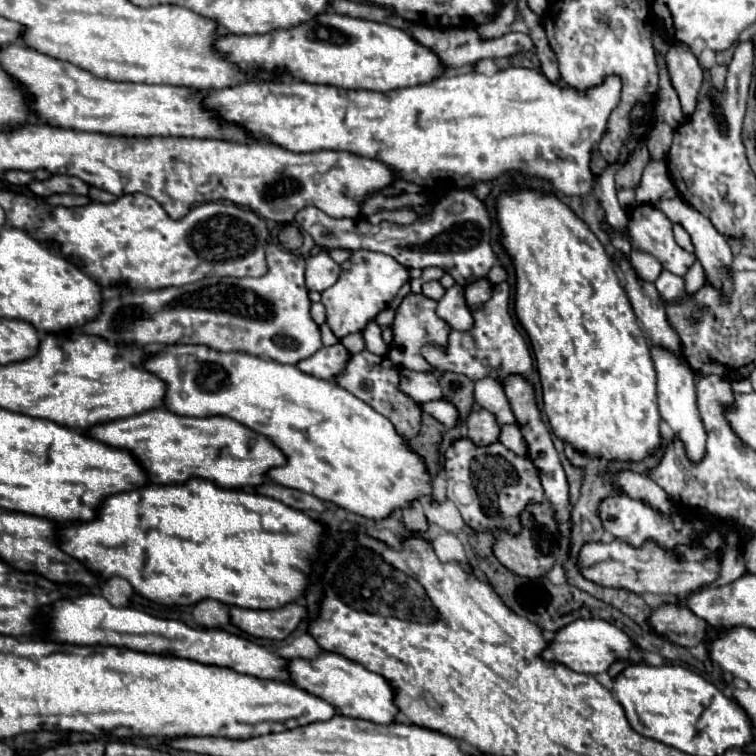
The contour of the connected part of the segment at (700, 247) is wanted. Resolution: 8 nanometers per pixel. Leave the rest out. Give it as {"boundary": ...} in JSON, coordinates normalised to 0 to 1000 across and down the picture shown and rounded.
{"boundary":[[[877,258],[877,261],[869,263],[866,274],[869,274],[888,295],[901,298],[901,300],[911,308],[911,313],[914,313],[914,319],[917,319],[917,327],[919,327],[919,337],[922,337],[922,343],[927,345],[935,369],[938,369],[940,374],[946,374],[946,380],[951,380],[951,382],[956,382],[959,388],[964,388],[964,385],[967,385],[967,372],[962,369],[964,353],[962,353],[962,356],[956,356],[956,353],[967,348],[970,335],[967,335],[967,327],[964,327],[962,316],[943,300],[943,295],[940,295],[933,284],[927,284],[914,269],[909,269],[909,266],[901,263],[898,258],[893,258],[893,261],[880,261],[880,258]]]}

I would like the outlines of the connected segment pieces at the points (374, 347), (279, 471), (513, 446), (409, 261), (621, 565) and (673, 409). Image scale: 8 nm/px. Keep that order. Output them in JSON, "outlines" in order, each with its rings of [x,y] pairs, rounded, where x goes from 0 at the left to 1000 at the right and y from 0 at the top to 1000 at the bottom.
{"outlines":[[[[491,425],[491,427],[483,433],[480,446],[483,446],[483,456],[485,456],[485,462],[488,462],[491,467],[507,470],[507,472],[515,467],[515,456],[507,451],[504,435],[501,435],[501,430],[499,430],[496,425]]],[[[224,456],[197,470],[187,485],[221,509],[216,528],[221,544],[253,552],[295,549],[351,575],[380,604],[377,615],[356,620],[353,631],[361,639],[396,647],[488,687],[509,687],[522,671],[536,671],[549,657],[570,655],[567,626],[560,610],[533,586],[517,557],[440,504],[406,496],[390,483],[374,483],[329,467],[292,467],[271,456]]],[[[684,560],[676,562],[660,562],[663,573],[660,573],[660,586],[665,586],[673,597],[679,597],[687,604],[697,604],[697,589],[694,581],[689,575],[689,567]]],[[[618,250],[594,253],[570,282],[554,287],[544,298],[525,298],[507,292],[501,298],[478,290],[440,290],[419,274],[403,274],[390,284],[390,292],[414,313],[417,324],[427,332],[440,329],[485,329],[517,337],[522,345],[538,356],[565,356],[581,353],[594,361],[604,377],[618,380],[620,374],[639,369],[655,348],[655,335],[649,329],[649,290],[642,271],[623,258]]],[[[774,718],[763,734],[763,750],[776,769],[784,769],[795,776],[819,776],[843,787],[851,784],[872,784],[872,787],[893,787],[903,790],[911,782],[922,782],[933,771],[943,771],[951,761],[951,745],[946,739],[925,739],[925,734],[909,734],[903,745],[893,745],[888,734],[877,734],[872,724],[851,724],[851,729],[840,724],[829,724],[829,718]]],[[[858,456],[858,462],[861,462],[861,472],[866,480],[866,491],[869,491],[872,546],[888,562],[893,578],[903,581],[911,607],[925,610],[930,604],[930,597],[933,597],[935,575],[930,570],[930,560],[925,554],[922,536],[919,536],[919,493],[890,464],[885,464],[874,456]]]]}

